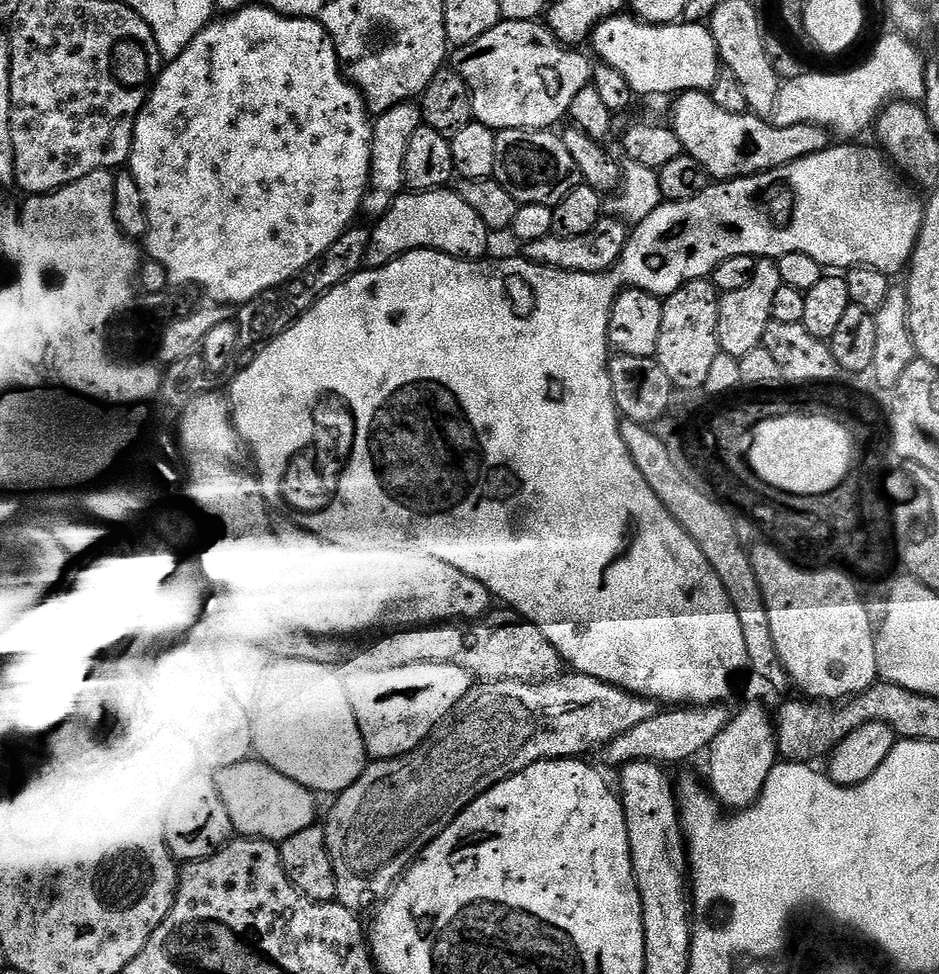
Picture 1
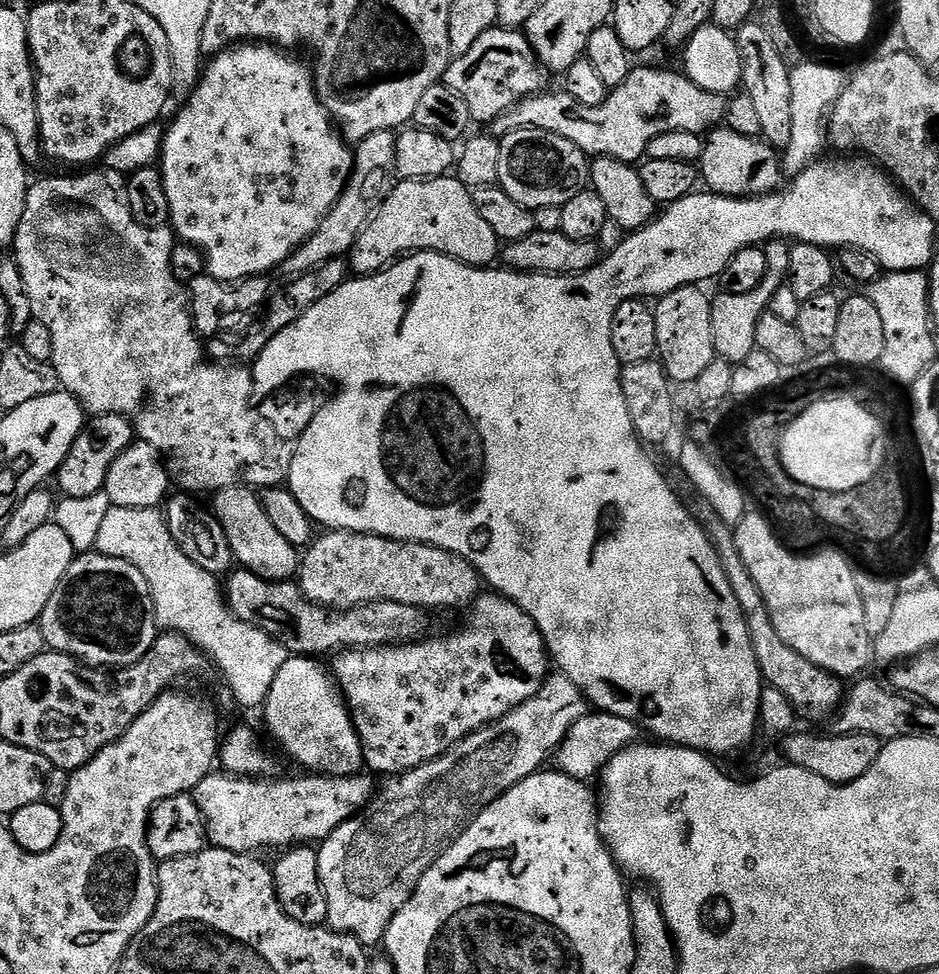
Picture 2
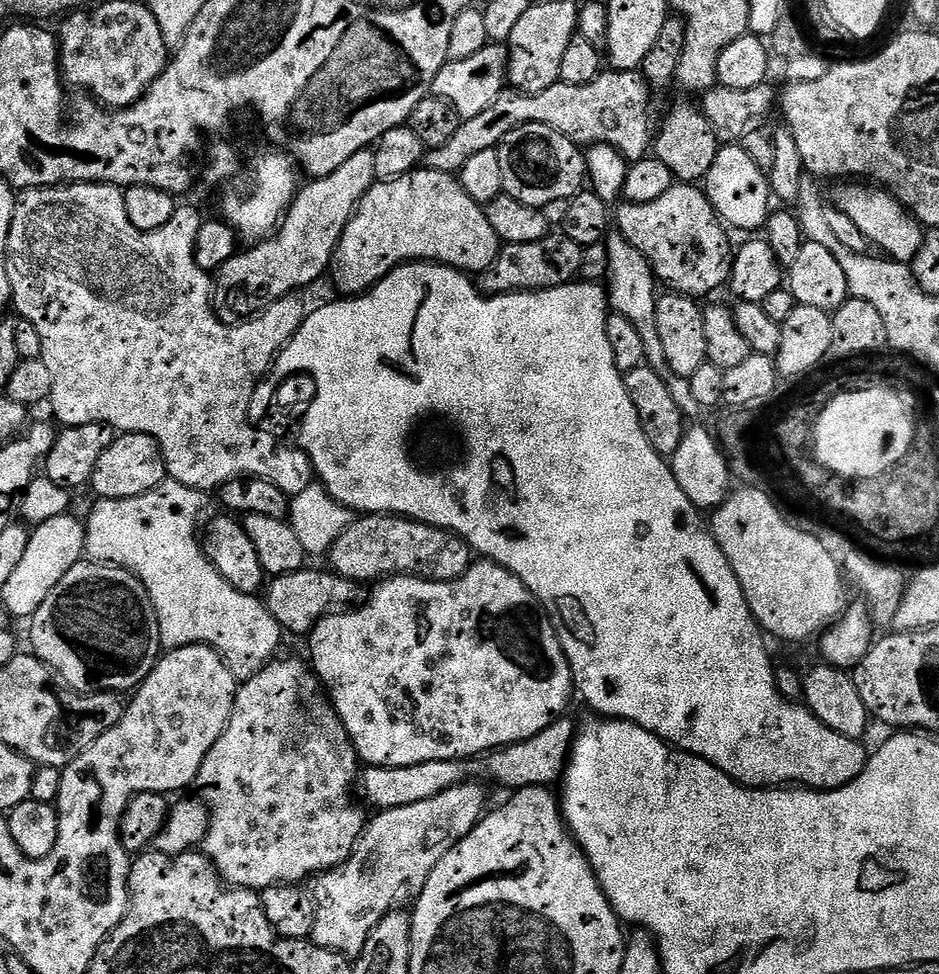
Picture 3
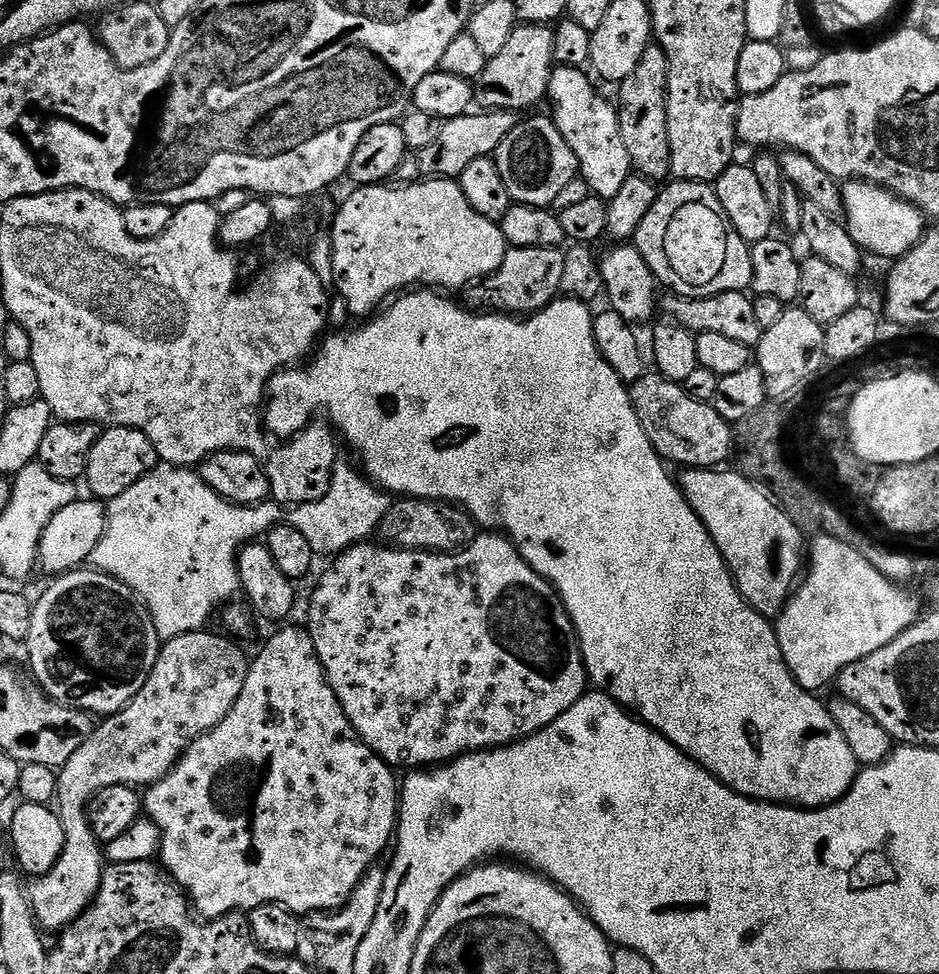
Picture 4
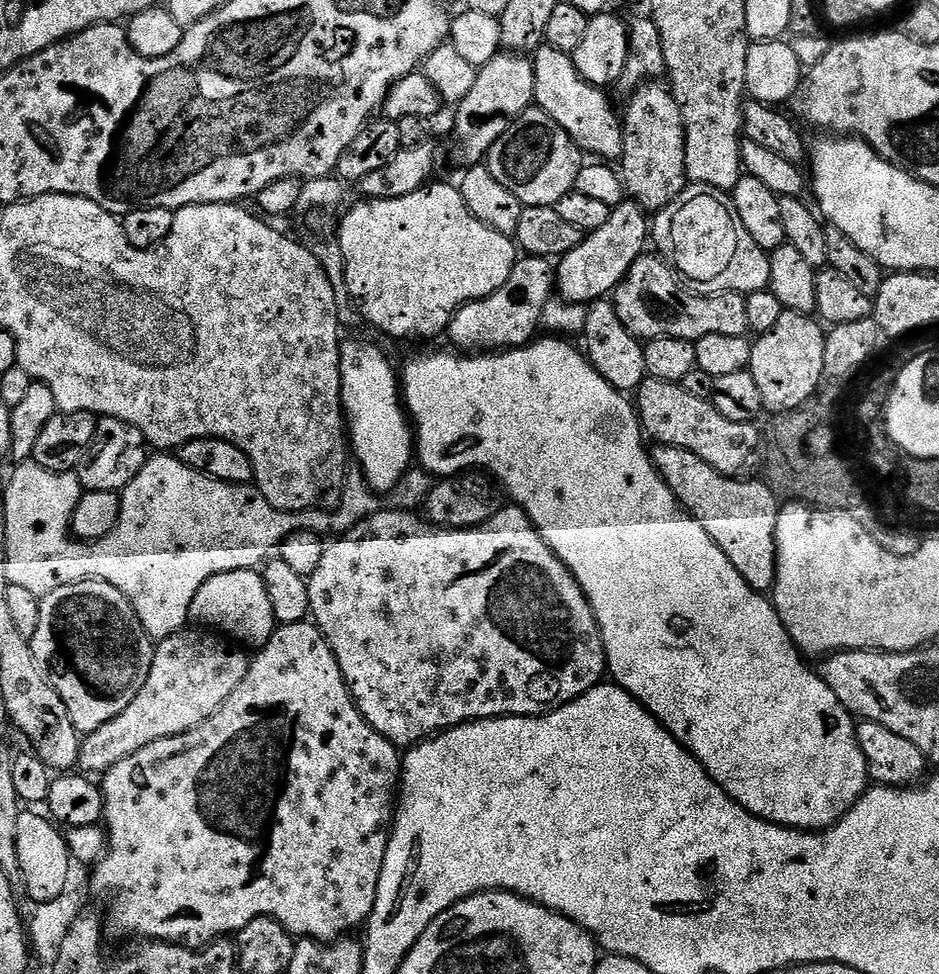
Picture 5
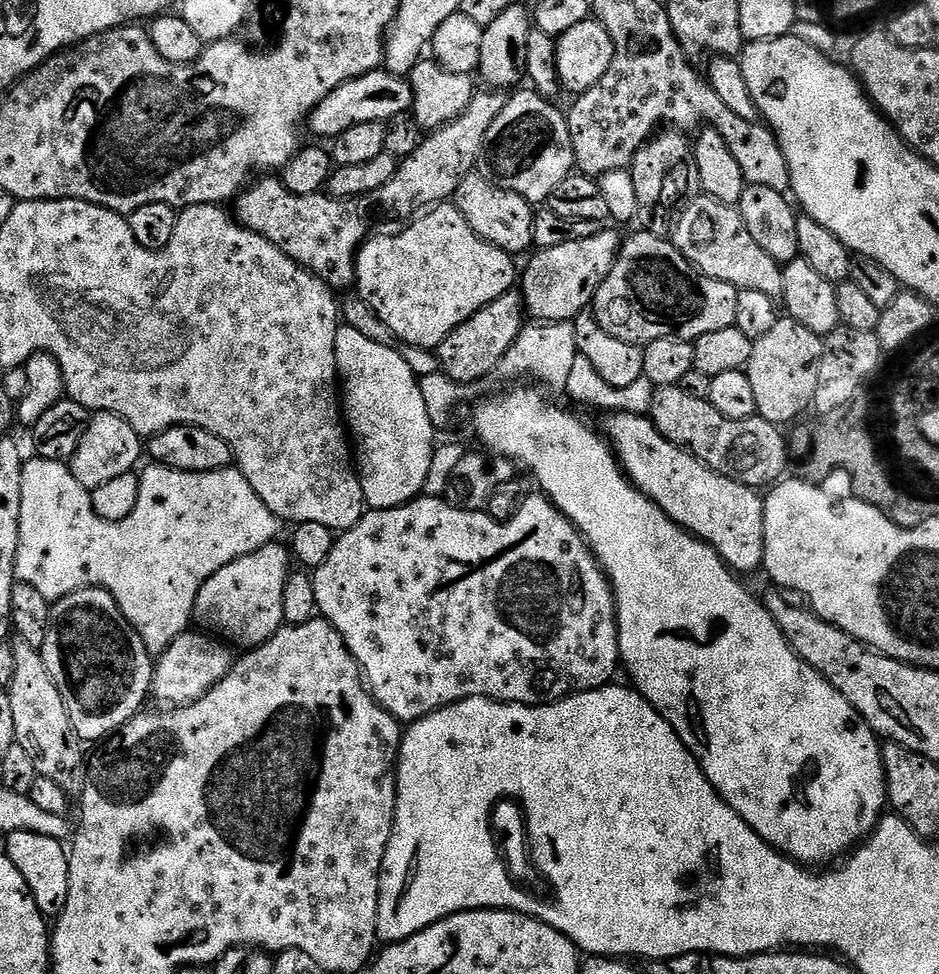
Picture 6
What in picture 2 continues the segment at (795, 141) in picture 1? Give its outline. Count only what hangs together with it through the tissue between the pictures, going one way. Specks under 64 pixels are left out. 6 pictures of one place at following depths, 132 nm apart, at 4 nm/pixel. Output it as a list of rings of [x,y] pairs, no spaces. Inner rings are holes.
[[[726,126],[707,133],[699,171],[709,189],[718,196],[766,196],[782,184],[782,160],[777,149],[754,136],[743,136]],[[781,180],[781,181],[780,181]]]

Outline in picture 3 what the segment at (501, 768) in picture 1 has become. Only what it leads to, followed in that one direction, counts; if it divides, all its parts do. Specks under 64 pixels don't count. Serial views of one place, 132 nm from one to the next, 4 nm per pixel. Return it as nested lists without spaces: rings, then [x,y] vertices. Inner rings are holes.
[[[480,782],[459,784],[450,790],[442,790],[442,794],[434,794],[434,798],[426,798],[426,802],[414,802],[414,806],[377,811],[373,815],[376,817],[365,823],[364,833],[358,838],[348,861],[331,872],[315,877],[316,917],[310,937],[312,943],[349,958],[360,956],[378,922],[399,905],[396,903],[400,896],[411,901],[426,886],[434,866],[438,866],[450,849],[458,846],[458,842],[462,842],[462,838],[466,838],[466,834],[470,834],[470,830],[480,823],[489,807],[482,785]]]

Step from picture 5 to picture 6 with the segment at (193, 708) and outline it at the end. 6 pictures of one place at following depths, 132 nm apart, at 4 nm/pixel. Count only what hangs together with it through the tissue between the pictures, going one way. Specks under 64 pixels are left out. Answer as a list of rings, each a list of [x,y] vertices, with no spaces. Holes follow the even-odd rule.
[[[200,630],[183,632],[166,651],[159,653],[152,673],[151,695],[157,696],[164,706],[183,706],[201,700],[226,674],[234,663],[233,649],[211,634]]]

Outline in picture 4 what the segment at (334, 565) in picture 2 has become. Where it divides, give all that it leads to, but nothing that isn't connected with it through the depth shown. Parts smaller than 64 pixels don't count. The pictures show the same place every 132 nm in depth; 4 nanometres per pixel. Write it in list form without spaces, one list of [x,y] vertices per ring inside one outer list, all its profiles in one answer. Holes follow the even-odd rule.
[[[400,498],[392,503],[381,522],[378,536],[385,545],[409,548],[415,552],[451,552],[453,554],[476,541],[478,525],[463,508],[443,500]]]

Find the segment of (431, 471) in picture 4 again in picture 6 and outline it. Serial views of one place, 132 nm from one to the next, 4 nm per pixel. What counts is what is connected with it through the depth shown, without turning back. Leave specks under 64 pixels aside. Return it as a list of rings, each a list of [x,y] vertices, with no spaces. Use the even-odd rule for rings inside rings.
[[[512,386],[508,389],[509,392],[504,392],[501,396],[489,395],[487,399],[483,402],[477,403],[475,405],[476,413],[472,416],[472,424],[476,427],[476,436],[481,440],[483,447],[487,449],[489,453],[495,454],[497,456],[505,456],[508,460],[515,462],[517,465],[529,468],[530,471],[536,475],[536,480],[540,483],[539,491],[543,495],[547,496],[551,500],[552,505],[556,507],[558,512],[561,512],[567,520],[580,531],[580,535],[583,536],[588,547],[593,556],[595,556],[596,561],[600,563],[601,568],[604,570],[605,576],[608,577],[612,585],[612,597],[616,599],[616,629],[618,630],[618,646],[620,647],[620,663],[622,665],[623,671],[628,671],[628,676],[630,679],[631,687],[635,688],[636,691],[640,692],[646,698],[646,702],[650,702],[650,706],[654,706],[654,710],[658,710],[658,714],[662,714],[662,718],[666,718],[666,722],[670,722],[670,726],[678,734],[678,738],[682,738],[682,742],[688,748],[688,752],[693,756],[696,761],[700,764],[700,769],[706,774],[706,778],[713,784],[716,791],[719,792],[720,796],[724,801],[735,810],[739,816],[745,820],[746,823],[753,828],[758,835],[764,839],[767,844],[771,844],[773,848],[779,850],[779,852],[784,853],[786,856],[791,856],[793,860],[798,864],[803,864],[805,866],[816,866],[819,860],[832,860],[835,861],[837,858],[843,857],[845,853],[849,850],[855,849],[857,845],[861,843],[875,828],[880,817],[885,815],[886,812],[886,801],[888,798],[888,783],[884,777],[884,753],[882,751],[881,741],[878,739],[875,732],[873,732],[872,727],[862,718],[862,714],[858,714],[858,710],[854,710],[854,706],[850,706],[850,702],[846,702],[846,698],[842,698],[842,694],[838,690],[834,690],[834,686],[830,686],[830,682],[826,678],[822,678],[822,674],[818,674],[818,670],[814,670],[810,665],[805,662],[798,653],[788,645],[788,639],[784,637],[784,632],[778,626],[778,622],[774,622],[774,618],[766,610],[766,606],[759,599],[756,600],[739,584],[737,573],[733,572],[727,564],[724,563],[724,559],[716,553],[716,549],[710,547],[709,544],[704,543],[703,540],[696,539],[695,536],[690,532],[685,532],[684,529],[674,523],[670,517],[668,517],[665,512],[660,509],[657,504],[655,504],[645,492],[640,492],[636,489],[635,484],[624,475],[617,459],[616,454],[612,450],[611,444],[608,443],[607,439],[599,431],[596,432],[583,420],[580,416],[575,416],[572,412],[567,412],[564,408],[559,408],[556,404],[544,404],[545,393],[539,392],[536,388],[516,388],[520,386]]]

